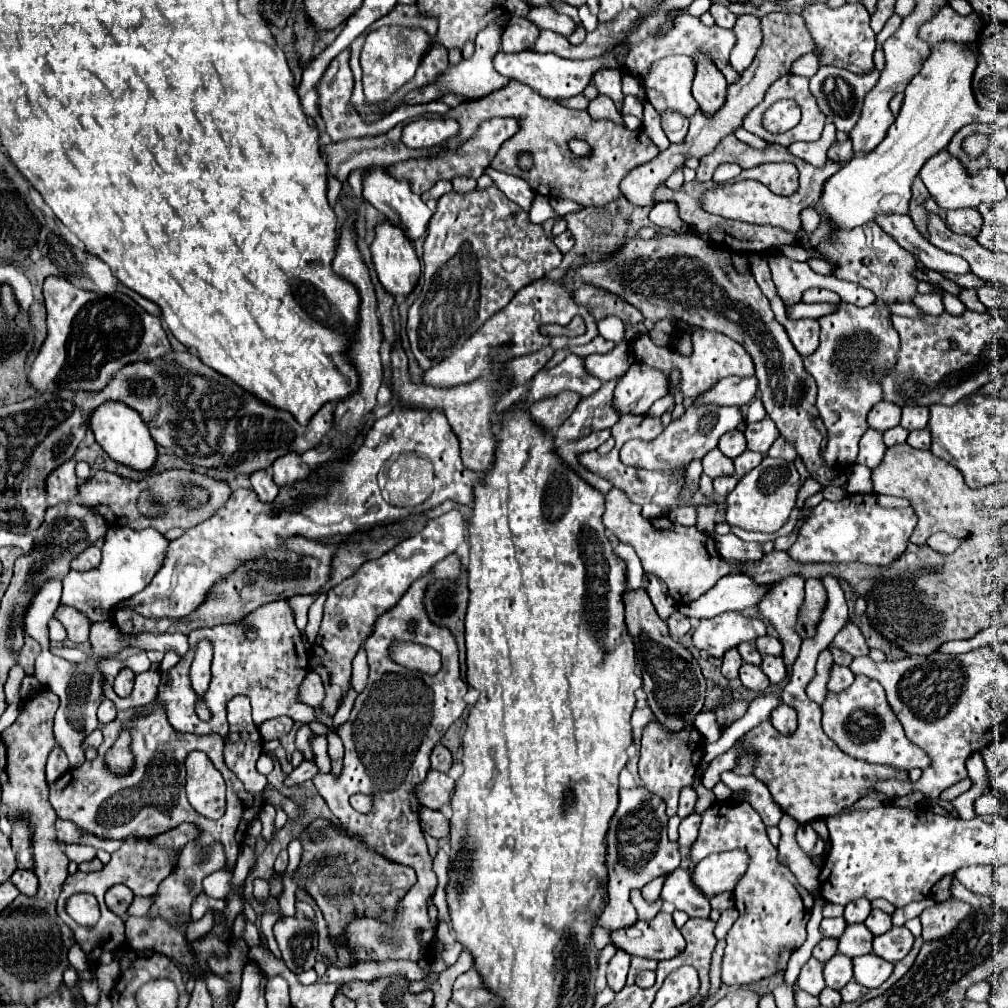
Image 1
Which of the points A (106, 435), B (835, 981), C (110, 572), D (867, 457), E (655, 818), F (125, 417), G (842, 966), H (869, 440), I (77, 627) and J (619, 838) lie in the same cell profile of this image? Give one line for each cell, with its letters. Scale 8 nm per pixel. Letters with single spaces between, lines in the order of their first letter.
A F
B G
C
D H
E J
I

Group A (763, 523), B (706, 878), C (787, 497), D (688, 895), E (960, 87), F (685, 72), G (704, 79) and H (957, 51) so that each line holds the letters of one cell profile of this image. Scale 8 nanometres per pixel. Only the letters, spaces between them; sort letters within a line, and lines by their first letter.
A C
B
D
E H
F
G

